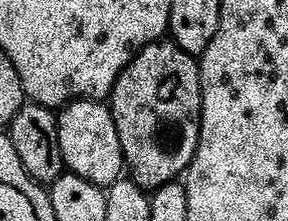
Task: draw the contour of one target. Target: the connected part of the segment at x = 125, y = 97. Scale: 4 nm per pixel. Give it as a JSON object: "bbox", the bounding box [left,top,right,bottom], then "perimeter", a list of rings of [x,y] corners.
{"bbox":[108,39,202,193],"perimeter":[[[170,39],[151,41],[128,63],[114,84],[108,104],[114,112],[116,131],[120,131],[120,147],[125,153],[131,180],[143,191],[153,193],[185,174],[199,149],[202,130],[202,70],[195,54],[184,52]]]}

